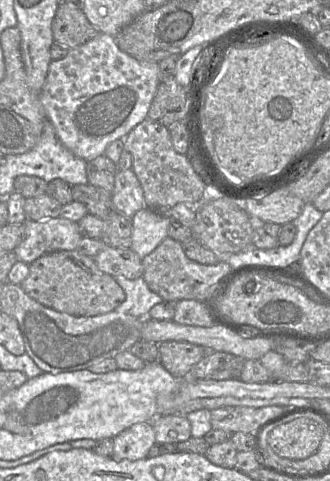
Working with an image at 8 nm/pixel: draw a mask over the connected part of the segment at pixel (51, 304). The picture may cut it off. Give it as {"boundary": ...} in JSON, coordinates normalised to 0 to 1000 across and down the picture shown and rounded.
{"boundary":[[[233,520],[136,528],[88,549],[88,570],[61,593],[124,634],[218,657],[276,659],[342,649],[379,624],[379,607],[348,578],[309,565],[285,536]]]}

